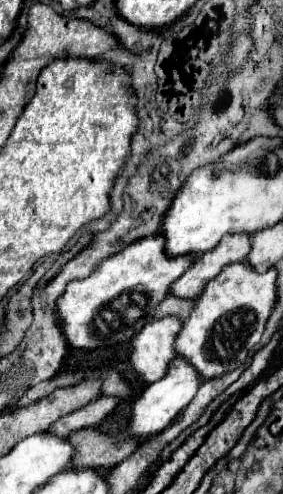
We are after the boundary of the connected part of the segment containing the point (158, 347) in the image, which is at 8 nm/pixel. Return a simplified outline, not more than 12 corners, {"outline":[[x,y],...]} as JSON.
{"outline":[[176,317],[148,321],[132,339],[130,363],[142,383],[176,357]]}

